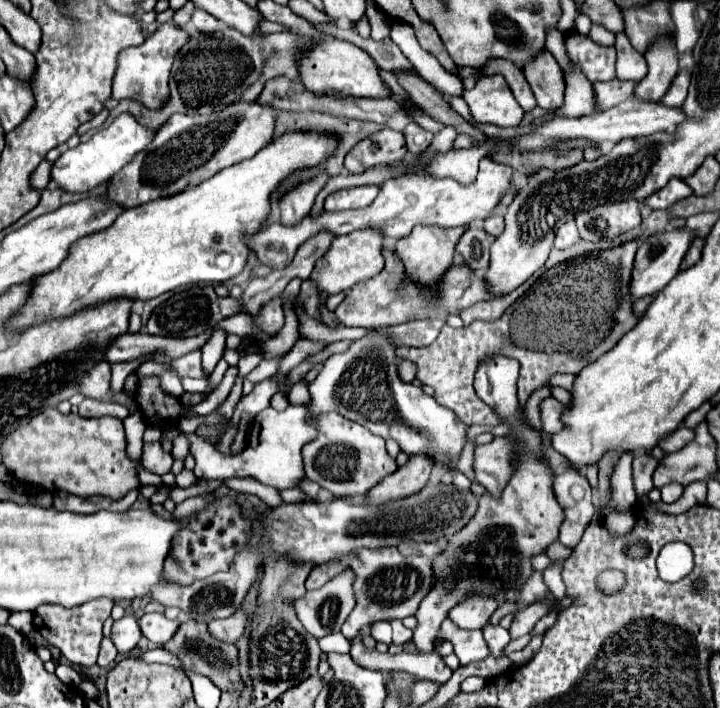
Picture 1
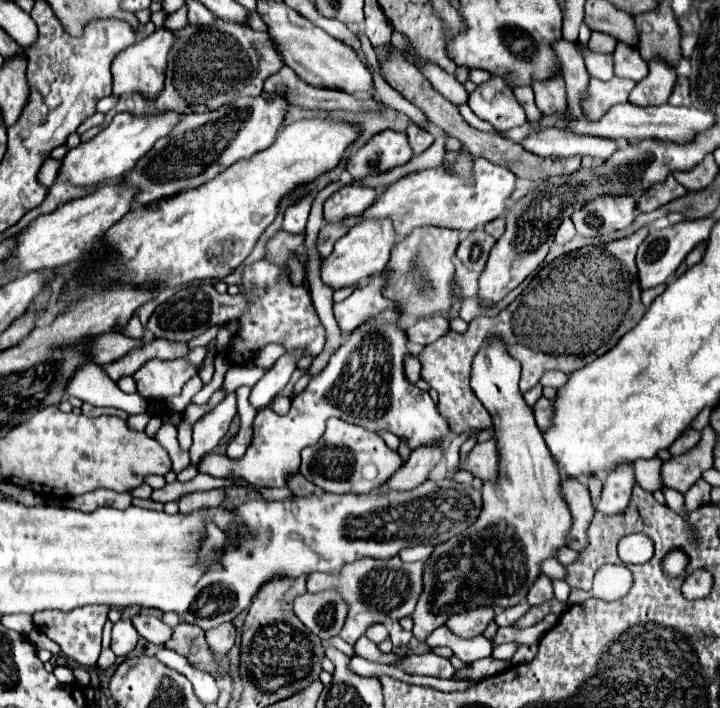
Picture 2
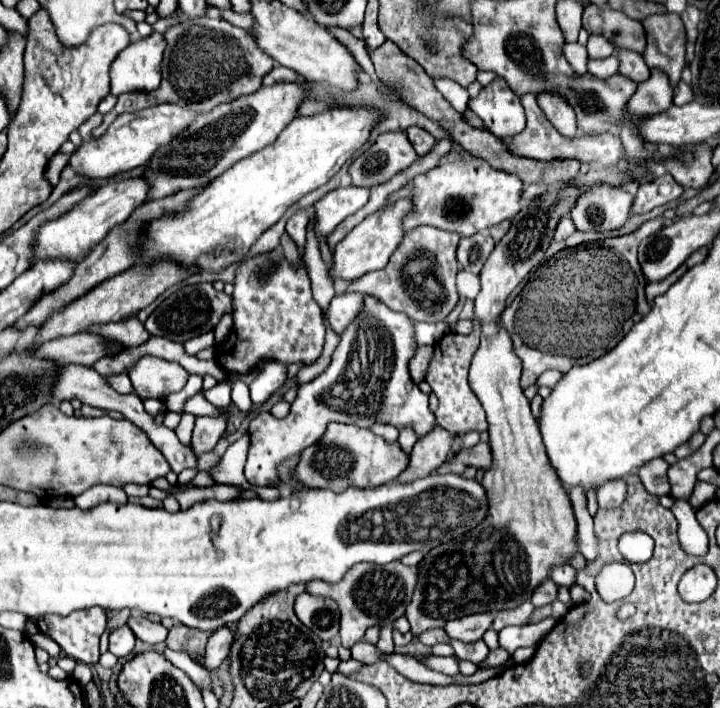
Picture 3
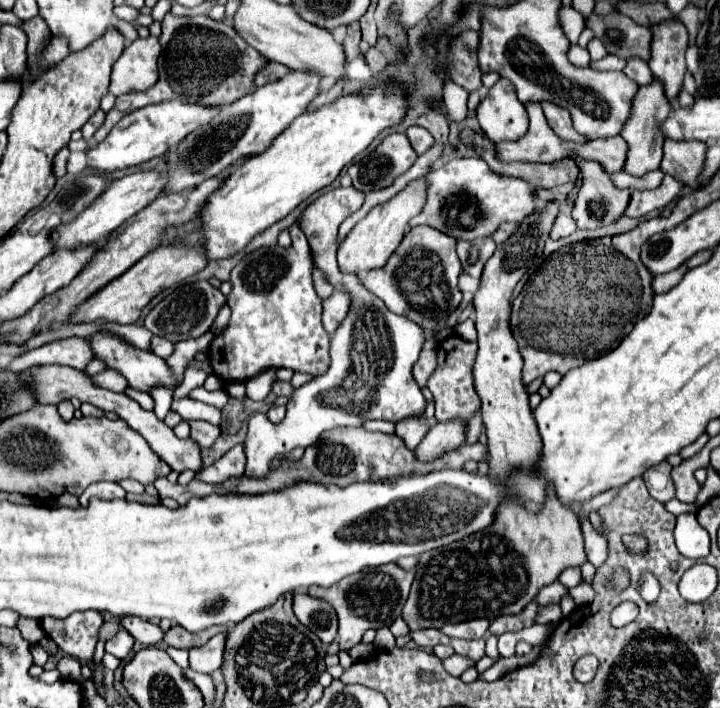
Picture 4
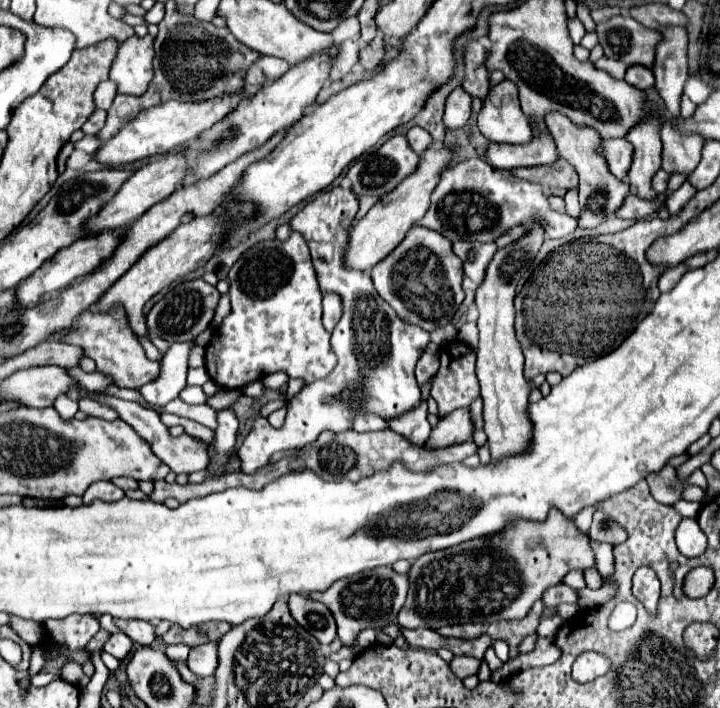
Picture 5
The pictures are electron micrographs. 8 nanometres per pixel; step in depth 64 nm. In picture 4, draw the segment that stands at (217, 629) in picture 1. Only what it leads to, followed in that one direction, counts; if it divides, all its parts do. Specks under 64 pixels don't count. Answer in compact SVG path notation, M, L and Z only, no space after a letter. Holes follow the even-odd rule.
M216 634L202 648L190 650L190 668L202 674L212 674L222 666L226 634Z

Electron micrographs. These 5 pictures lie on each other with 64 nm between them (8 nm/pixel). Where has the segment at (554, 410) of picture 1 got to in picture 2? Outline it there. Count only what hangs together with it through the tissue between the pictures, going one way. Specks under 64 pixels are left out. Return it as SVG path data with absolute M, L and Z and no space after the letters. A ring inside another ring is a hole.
M540 398L534 404L534 416L536 416L536 424L542 432L546 432L552 426L552 418L554 418L554 402L548 398Z

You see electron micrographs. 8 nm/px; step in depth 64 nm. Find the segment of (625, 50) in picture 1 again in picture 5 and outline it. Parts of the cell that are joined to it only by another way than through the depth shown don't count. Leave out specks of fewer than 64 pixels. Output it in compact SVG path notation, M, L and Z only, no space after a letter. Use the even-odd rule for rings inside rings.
M640 64L636 66L630 66L626 70L626 78L624 78L628 84L632 84L634 88L640 88L640 90L648 90L654 86L654 74L650 68L644 68Z

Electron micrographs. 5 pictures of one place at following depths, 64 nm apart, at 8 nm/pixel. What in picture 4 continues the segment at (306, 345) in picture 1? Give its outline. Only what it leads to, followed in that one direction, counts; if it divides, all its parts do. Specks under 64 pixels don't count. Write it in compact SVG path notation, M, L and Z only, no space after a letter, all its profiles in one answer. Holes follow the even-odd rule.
M268 368L268 370L262 372L260 376L248 380L248 382L246 382L246 392L248 392L248 396L256 396L256 400L264 400L264 398L270 394L274 382L276 382L276 372L278 372L276 368Z

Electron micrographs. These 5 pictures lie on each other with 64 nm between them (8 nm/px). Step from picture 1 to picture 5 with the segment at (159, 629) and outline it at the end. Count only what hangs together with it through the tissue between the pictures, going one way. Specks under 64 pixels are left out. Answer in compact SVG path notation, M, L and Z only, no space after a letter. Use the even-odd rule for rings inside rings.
M116 620L116 626L128 634L134 642L142 646L150 646L156 640L156 628L144 620Z

